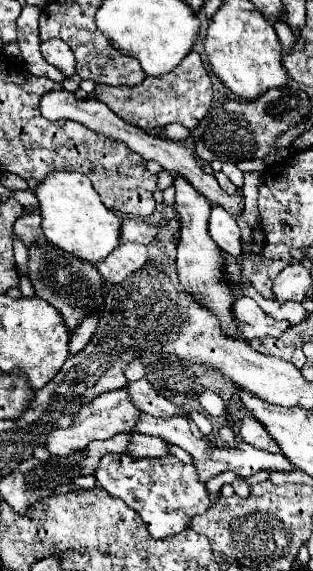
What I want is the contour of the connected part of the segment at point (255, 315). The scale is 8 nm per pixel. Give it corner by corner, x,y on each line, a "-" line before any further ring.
239,298
233,306
233,314
237,318
239,330
243,336
247,336
247,340
263,336
279,338
291,326
287,320
273,320
251,298

